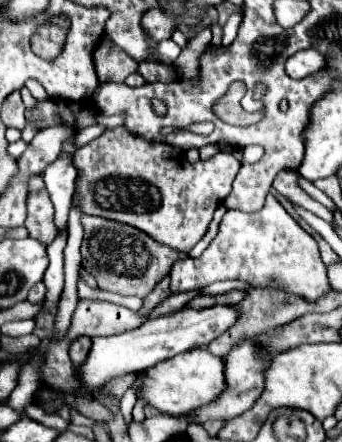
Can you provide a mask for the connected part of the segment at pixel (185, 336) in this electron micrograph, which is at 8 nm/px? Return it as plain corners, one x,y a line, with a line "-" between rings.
217,305
207,309
183,307
169,315
145,321
141,327
133,331
125,331
111,337
93,337
93,345
85,365
75,367
75,371
83,379
85,391
93,391
95,387
103,387
115,377
143,371
147,367
153,367
155,363
161,363
163,359
171,359
179,353
187,353
191,349
211,343
213,339
229,331
239,319
239,315
241,315
241,309
237,305

